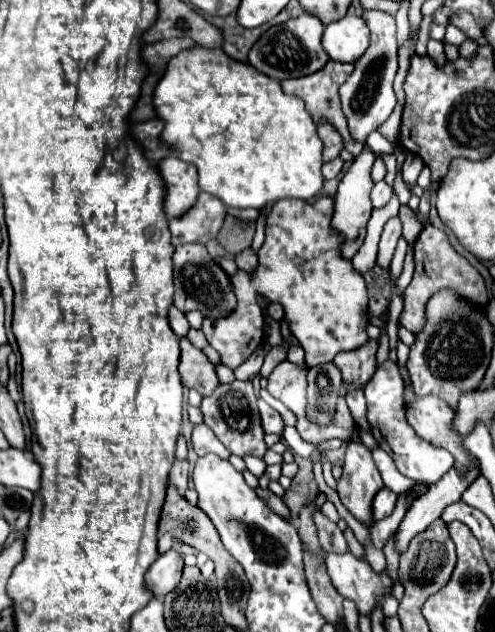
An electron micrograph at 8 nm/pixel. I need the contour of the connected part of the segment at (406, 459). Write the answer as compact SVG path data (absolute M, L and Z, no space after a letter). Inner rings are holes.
M392 361L378 365L378 369L376 369L374 377L368 381L368 389L366 389L368 421L372 425L372 435L378 441L378 445L394 459L398 471L404 477L432 485L432 483L440 481L452 469L454 459L448 451L432 447L424 439L420 439L416 435L416 431L412 431L412 427L408 427L408 419L404 419L406 405L404 405L402 391L404 391L404 381L398 371L398 365Z

